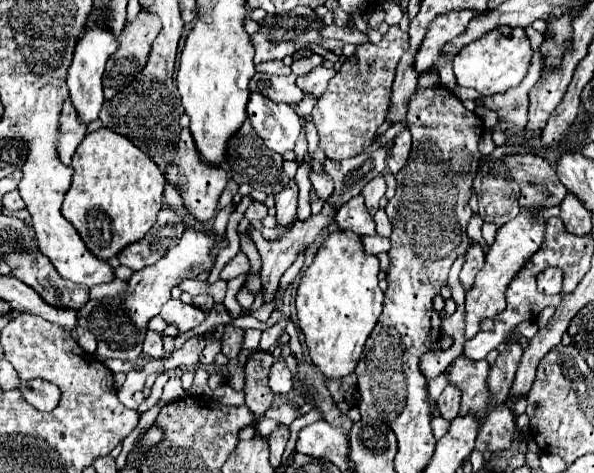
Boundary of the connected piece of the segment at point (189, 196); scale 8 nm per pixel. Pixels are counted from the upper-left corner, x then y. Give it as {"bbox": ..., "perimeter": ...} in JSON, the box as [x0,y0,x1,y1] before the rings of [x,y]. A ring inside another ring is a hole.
{"bbox":[165,129,229,223],"perimeter":[[[189,129],[181,131],[179,153],[177,153],[173,165],[169,165],[169,171],[167,171],[165,177],[167,177],[169,183],[173,183],[181,189],[181,197],[183,197],[189,213],[201,223],[207,223],[209,219],[215,217],[219,195],[229,181],[227,171],[221,165],[209,165],[201,159],[201,153],[197,153],[197,145],[193,145],[193,135],[189,133]]]}

